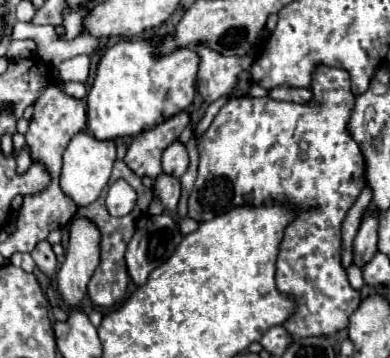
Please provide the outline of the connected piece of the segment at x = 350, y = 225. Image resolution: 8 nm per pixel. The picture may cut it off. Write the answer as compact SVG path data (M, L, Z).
M365 182L360 196L357 198L351 209L349 209L342 224L341 239L341 265L347 271L353 261L353 241L359 229L363 213L371 200L371 188Z

